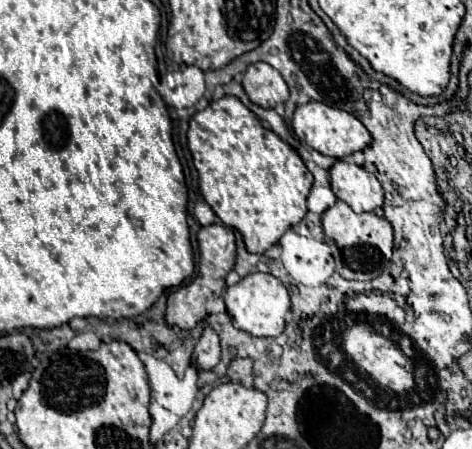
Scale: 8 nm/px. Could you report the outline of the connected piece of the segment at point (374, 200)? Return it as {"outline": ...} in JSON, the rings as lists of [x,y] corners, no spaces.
{"outline":[[[335,160],[329,168],[329,178],[335,196],[347,202],[355,212],[373,212],[383,206],[383,188],[375,174],[365,168],[345,160]]]}

